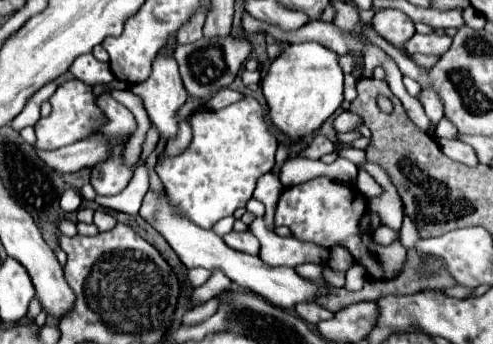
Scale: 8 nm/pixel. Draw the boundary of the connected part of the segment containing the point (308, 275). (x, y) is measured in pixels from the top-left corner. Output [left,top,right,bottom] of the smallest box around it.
[297,263,323,281]

